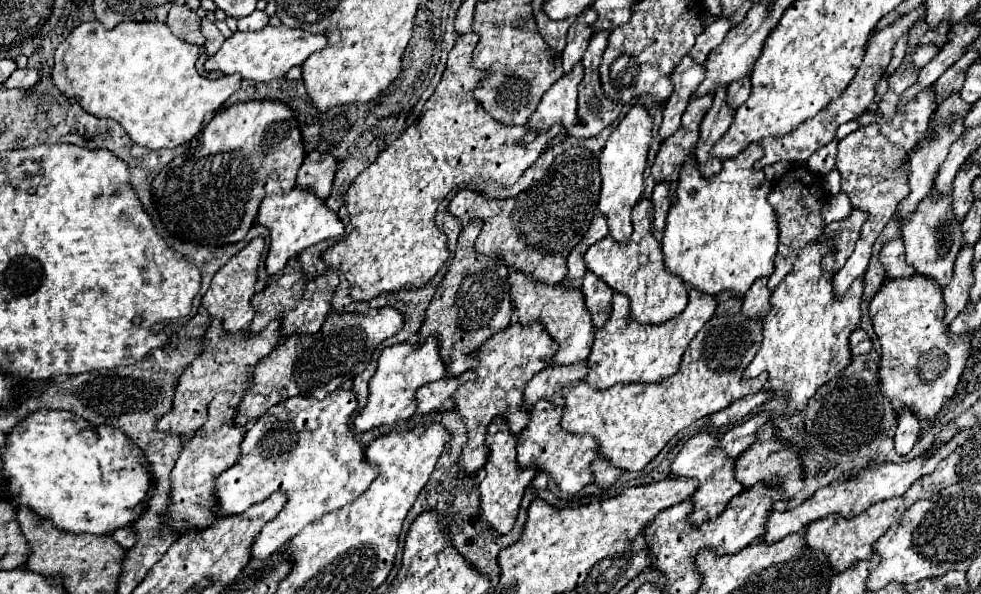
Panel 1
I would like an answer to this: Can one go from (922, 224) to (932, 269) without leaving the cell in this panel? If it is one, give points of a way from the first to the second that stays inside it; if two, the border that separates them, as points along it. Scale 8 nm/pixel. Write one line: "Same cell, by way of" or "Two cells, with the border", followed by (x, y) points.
Same cell, by way of (923, 255), (925, 268)

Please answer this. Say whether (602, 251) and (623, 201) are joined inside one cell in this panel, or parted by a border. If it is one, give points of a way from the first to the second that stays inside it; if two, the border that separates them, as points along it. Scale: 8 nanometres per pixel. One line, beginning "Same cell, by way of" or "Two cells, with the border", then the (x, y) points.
Two cells, with the border (609, 236), (618, 241), (630, 239), (633, 233), (631, 214), (633, 208), (643, 198)

